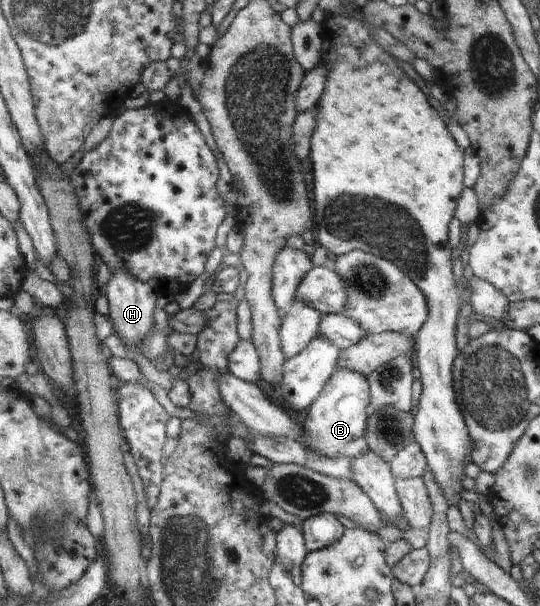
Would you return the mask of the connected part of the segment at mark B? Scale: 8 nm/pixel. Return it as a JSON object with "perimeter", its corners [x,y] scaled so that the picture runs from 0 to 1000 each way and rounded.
{"perimeter":[[[622,612],[593,655],[572,672],[569,690],[559,698],[570,718],[567,728],[556,731],[611,757],[626,751],[663,754],[676,721],[683,662],[683,634],[676,620],[656,612]]]}

